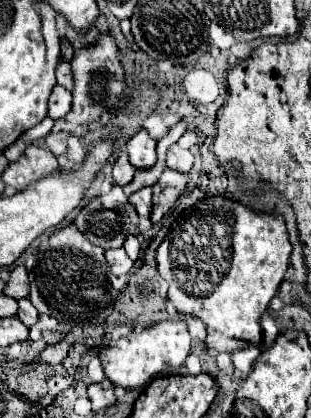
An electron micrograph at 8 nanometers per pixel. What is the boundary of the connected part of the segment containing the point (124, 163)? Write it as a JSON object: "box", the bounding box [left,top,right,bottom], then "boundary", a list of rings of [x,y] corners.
{"box":[112,150,136,186],"boundary":[[[122,150],[120,156],[118,156],[118,160],[114,162],[114,172],[112,172],[112,174],[114,174],[114,184],[118,184],[118,186],[126,186],[126,184],[132,180],[134,172],[136,172],[136,168],[130,164],[130,160],[128,160],[128,152]]]}

